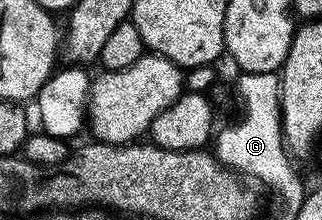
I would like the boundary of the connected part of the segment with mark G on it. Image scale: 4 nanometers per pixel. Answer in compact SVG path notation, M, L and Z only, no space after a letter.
M241 72L238 77L237 96L241 99L241 117L234 124L227 125L222 132L220 129L216 133L215 155L225 167L254 181L262 180L283 199L296 201L302 192L297 185L294 161L285 146L285 135L281 129L280 75L277 72Z

